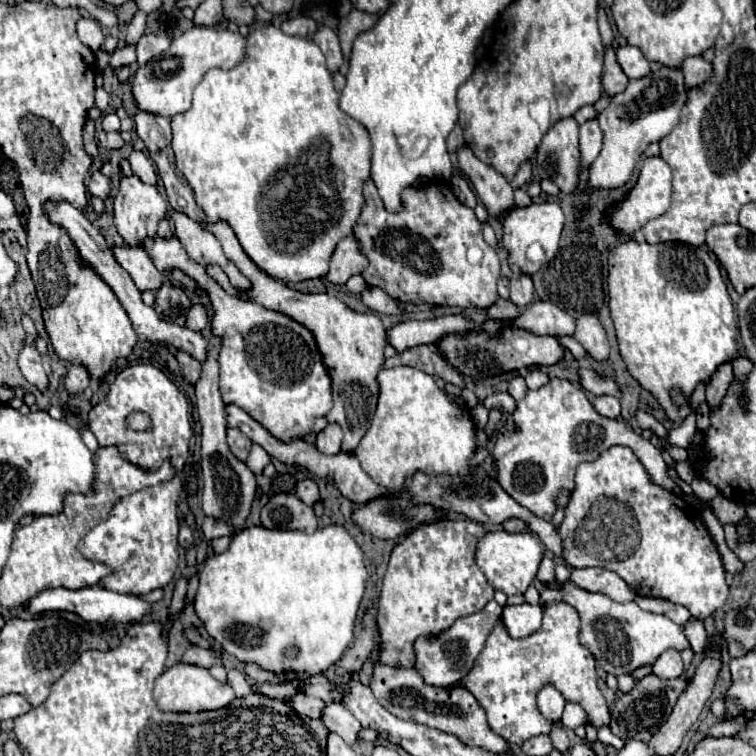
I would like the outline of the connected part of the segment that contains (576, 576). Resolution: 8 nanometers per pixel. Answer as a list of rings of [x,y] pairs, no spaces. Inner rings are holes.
[[[587,567],[587,569],[573,569],[571,583],[577,587],[591,591],[591,593],[605,593],[613,601],[633,601],[637,593],[613,571],[601,567]]]

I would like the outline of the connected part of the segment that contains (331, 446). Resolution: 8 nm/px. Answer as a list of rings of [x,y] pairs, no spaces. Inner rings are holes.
[[[329,423],[321,433],[317,433],[317,449],[333,455],[341,451],[341,443],[343,443],[343,429],[339,423]]]

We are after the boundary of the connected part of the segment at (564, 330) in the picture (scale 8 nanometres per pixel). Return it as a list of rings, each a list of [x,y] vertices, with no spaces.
[[[537,301],[523,311],[511,327],[521,327],[535,335],[573,335],[575,319],[555,303]]]

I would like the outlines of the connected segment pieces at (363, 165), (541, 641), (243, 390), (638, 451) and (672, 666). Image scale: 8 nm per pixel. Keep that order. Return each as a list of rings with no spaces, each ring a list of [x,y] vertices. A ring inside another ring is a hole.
[[[263,25],[259,29],[253,29],[249,33],[249,45],[247,45],[247,59],[235,67],[235,69],[211,69],[205,73],[205,77],[201,79],[201,83],[195,87],[193,91],[193,105],[189,111],[179,113],[175,117],[171,117],[171,127],[173,127],[173,151],[175,151],[175,161],[177,161],[177,169],[187,177],[189,185],[195,191],[195,199],[199,203],[199,207],[205,211],[207,219],[211,221],[227,221],[239,243],[243,245],[245,253],[259,265],[259,269],[263,269],[265,273],[269,273],[275,279],[281,279],[285,283],[297,283],[297,281],[307,281],[307,279],[319,279],[325,277],[327,267],[329,267],[329,257],[335,249],[335,245],[347,237],[351,231],[351,227],[355,225],[355,221],[359,219],[359,211],[363,207],[363,193],[361,187],[363,183],[369,179],[369,159],[371,159],[371,141],[369,141],[369,133],[365,131],[365,127],[361,123],[357,123],[355,119],[347,117],[341,109],[339,109],[339,95],[333,87],[333,77],[325,67],[325,57],[319,51],[319,47],[303,37],[291,37],[285,35],[281,29],[275,29],[273,25]],[[319,169],[319,185],[313,183],[313,175]],[[349,179],[349,225],[341,225],[347,227],[347,231],[337,231],[337,211],[341,205],[341,189],[343,183]]]
[[[557,601],[545,605],[543,625],[533,635],[511,639],[503,631],[503,625],[495,625],[487,637],[485,649],[479,659],[475,659],[475,667],[471,669],[471,675],[467,675],[463,687],[467,687],[485,709],[491,731],[507,743],[521,745],[535,735],[549,733],[551,723],[547,727],[547,719],[537,709],[537,693],[547,683],[555,685],[567,701],[581,703],[595,727],[609,723],[609,709],[597,687],[595,659],[593,655],[587,655],[587,647],[579,641],[579,623],[577,609],[569,603]]]
[[[177,237],[151,239],[151,243],[143,249],[151,255],[159,271],[171,273],[181,269],[195,279],[203,291],[207,291],[213,305],[213,333],[223,337],[223,351],[219,353],[219,389],[223,401],[241,407],[279,441],[293,441],[311,433],[313,421],[317,417],[325,417],[333,405],[331,381],[323,367],[319,349],[315,347],[313,335],[303,325],[277,311],[227,295],[207,275],[205,267],[189,259]]]
[[[551,379],[537,391],[527,391],[527,395],[517,401],[515,411],[509,413],[503,427],[497,431],[493,449],[497,481],[519,505],[527,507],[537,517],[551,521],[557,511],[561,489],[575,487],[575,467],[583,461],[595,459],[601,451],[613,445],[629,447],[647,467],[647,473],[655,483],[681,495],[681,487],[669,477],[661,451],[641,435],[633,433],[623,421],[603,419],[591,407],[585,391],[565,379]]]
[[[667,649],[653,665],[653,673],[657,677],[663,677],[663,679],[675,679],[683,673],[683,661],[681,661],[681,655],[679,651],[675,649]]]

